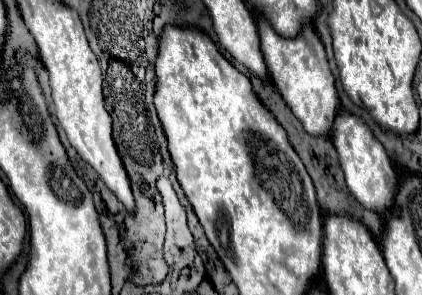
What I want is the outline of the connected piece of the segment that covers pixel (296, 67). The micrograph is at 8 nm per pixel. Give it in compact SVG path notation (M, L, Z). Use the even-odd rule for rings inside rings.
M259 18L257 26L261 36L261 50L265 54L269 74L279 94L311 136L327 136L329 130L333 128L339 98L335 90L335 78L329 70L325 48L319 36L315 34L313 28L303 28L297 38L283 38L271 28L271 24L265 18Z

